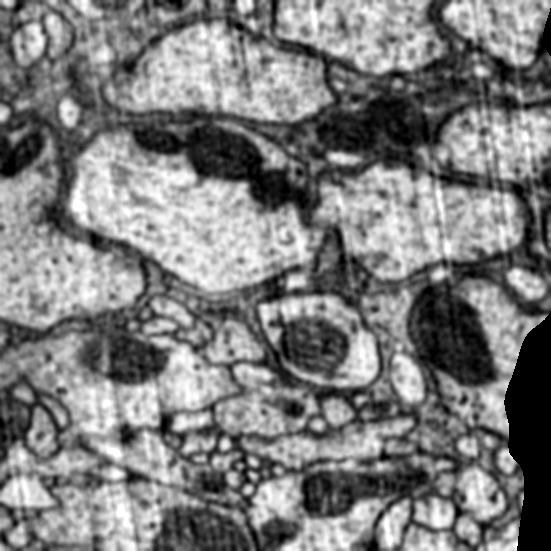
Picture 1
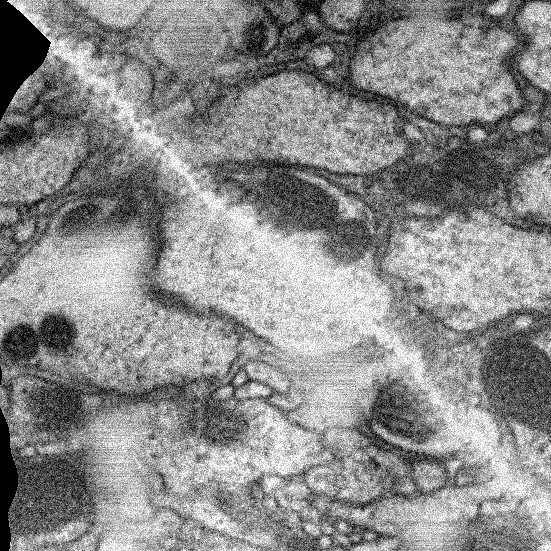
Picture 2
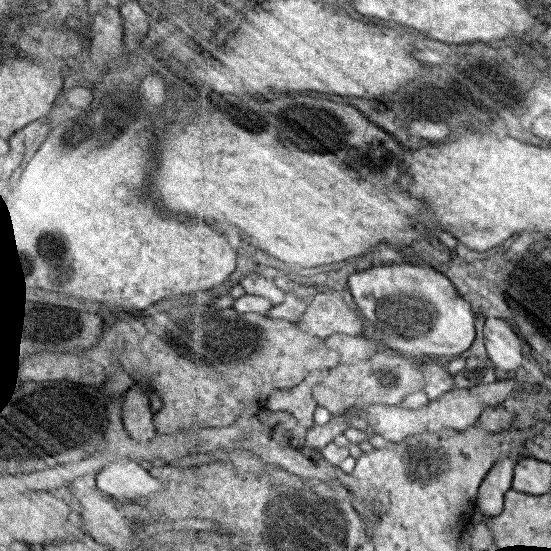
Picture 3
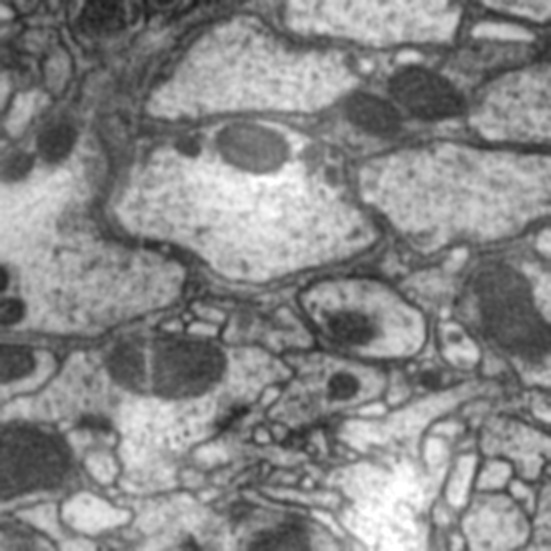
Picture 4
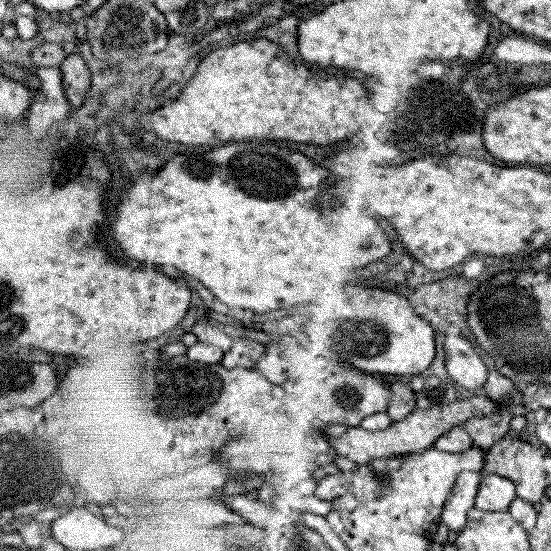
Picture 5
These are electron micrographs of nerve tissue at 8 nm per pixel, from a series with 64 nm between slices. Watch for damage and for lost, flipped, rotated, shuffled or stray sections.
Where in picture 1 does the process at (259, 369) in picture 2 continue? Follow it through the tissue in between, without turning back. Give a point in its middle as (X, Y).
(162, 306)

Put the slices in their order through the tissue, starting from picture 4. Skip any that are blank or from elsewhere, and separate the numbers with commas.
4, 5, 3, 1, 2

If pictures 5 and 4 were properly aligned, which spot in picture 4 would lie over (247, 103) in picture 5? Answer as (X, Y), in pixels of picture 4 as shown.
(230, 77)

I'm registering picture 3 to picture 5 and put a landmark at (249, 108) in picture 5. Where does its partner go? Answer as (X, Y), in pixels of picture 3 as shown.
(305, 62)

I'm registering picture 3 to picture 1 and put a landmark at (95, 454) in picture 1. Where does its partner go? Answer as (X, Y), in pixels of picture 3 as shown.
(193, 435)

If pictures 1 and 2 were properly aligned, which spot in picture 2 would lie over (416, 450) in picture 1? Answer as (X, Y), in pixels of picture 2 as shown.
(512, 512)

